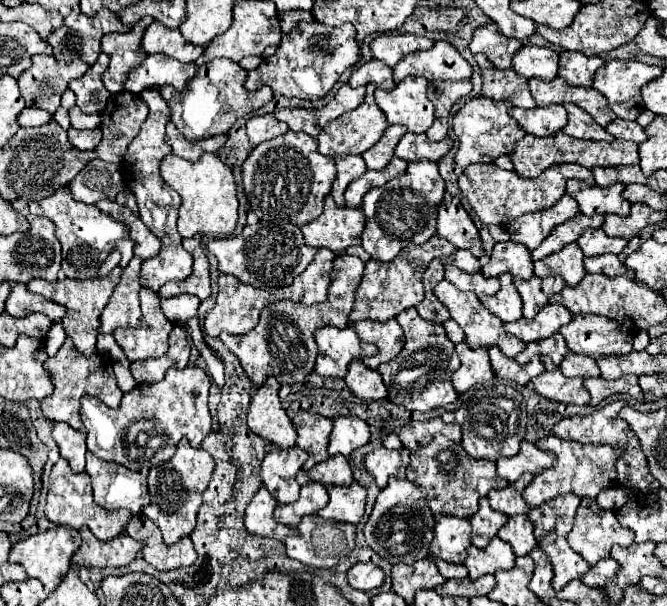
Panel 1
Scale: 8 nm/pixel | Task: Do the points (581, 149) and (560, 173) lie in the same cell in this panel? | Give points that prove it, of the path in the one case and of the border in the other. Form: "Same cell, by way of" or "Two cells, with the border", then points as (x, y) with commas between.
Two cells, with the border (514, 170), (519, 176), (536, 178), (539, 174), (543, 173), (543, 170), (555, 164), (575, 163), (591, 169)

